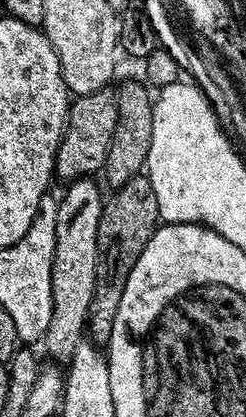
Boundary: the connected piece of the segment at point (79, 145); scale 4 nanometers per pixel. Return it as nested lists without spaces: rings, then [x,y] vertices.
[[[105,89],[75,96],[69,102],[68,123],[64,126],[64,135],[58,145],[55,178],[71,181],[95,176],[103,168],[106,153],[110,153],[110,141],[114,137],[117,125],[118,105],[111,90]]]

